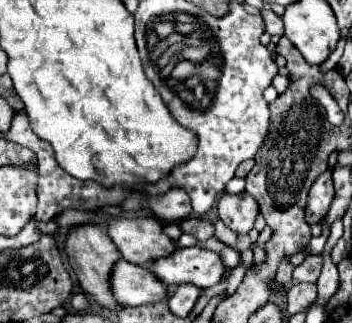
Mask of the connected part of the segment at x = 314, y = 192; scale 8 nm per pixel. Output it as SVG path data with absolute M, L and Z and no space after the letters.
M328 168L326 172L322 172L320 178L316 178L316 182L310 188L308 206L306 206L306 222L308 224L316 224L326 216L330 202L332 202L332 196L334 196L332 170Z

